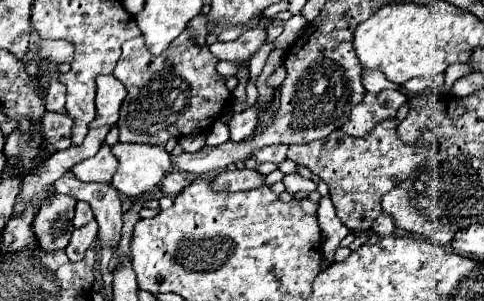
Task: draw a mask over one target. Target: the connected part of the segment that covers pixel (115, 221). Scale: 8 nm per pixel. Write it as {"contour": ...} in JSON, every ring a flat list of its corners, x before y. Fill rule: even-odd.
{"contour":[[66,171,54,187,58,193,90,203,98,223,98,239,112,247,118,245,122,229,122,201,112,183,84,183,76,179,72,171]]}

